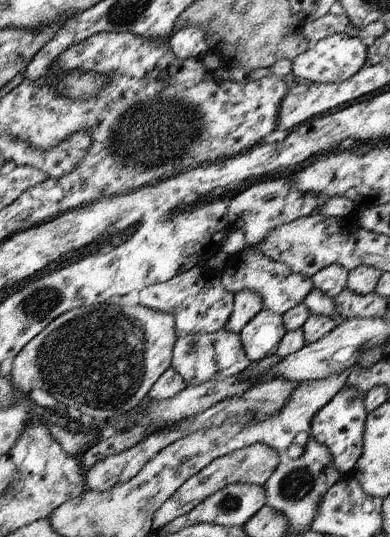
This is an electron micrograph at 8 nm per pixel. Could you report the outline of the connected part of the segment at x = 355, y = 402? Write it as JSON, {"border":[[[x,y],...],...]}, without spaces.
{"border":[[[344,388],[312,418],[310,434],[318,444],[324,444],[332,454],[332,464],[342,474],[350,473],[358,458],[362,454],[363,425],[366,422],[367,412],[363,406],[360,390],[356,388]]]}

